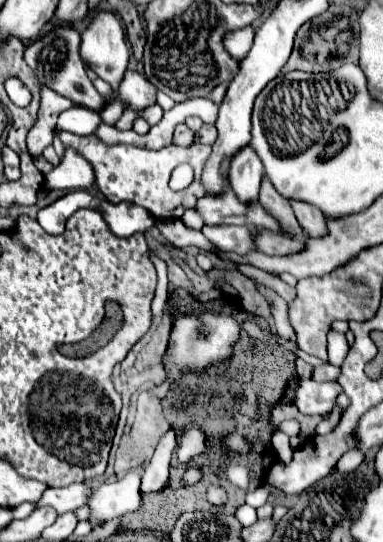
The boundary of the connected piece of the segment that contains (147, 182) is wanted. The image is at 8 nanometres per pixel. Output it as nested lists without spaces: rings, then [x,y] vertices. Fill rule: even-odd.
[[[61,131],[59,139],[65,145],[75,147],[93,165],[95,175],[97,175],[99,191],[111,203],[127,201],[127,203],[135,203],[135,205],[147,209],[155,219],[179,219],[185,209],[193,207],[197,203],[197,199],[207,195],[207,189],[201,183],[201,173],[203,173],[205,161],[211,155],[211,147],[209,145],[193,143],[187,149],[175,147],[175,145],[167,145],[167,147],[163,147],[159,151],[149,151],[149,149],[141,149],[141,147],[135,147],[135,145],[123,145],[123,143],[121,145],[105,145],[95,133],[81,137],[81,135],[73,135],[73,133]],[[181,163],[189,163],[193,167],[195,181],[185,191],[171,191],[167,187],[171,171]]]

